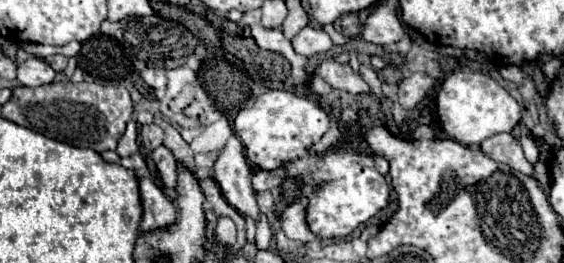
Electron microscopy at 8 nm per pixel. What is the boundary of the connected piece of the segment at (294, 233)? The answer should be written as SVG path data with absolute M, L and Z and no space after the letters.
M300 199L298 203L286 207L286 211L282 213L280 219L282 219L282 231L286 233L288 239L300 241L300 243L310 243L316 239L316 235L306 225L304 207L306 207L306 199Z

